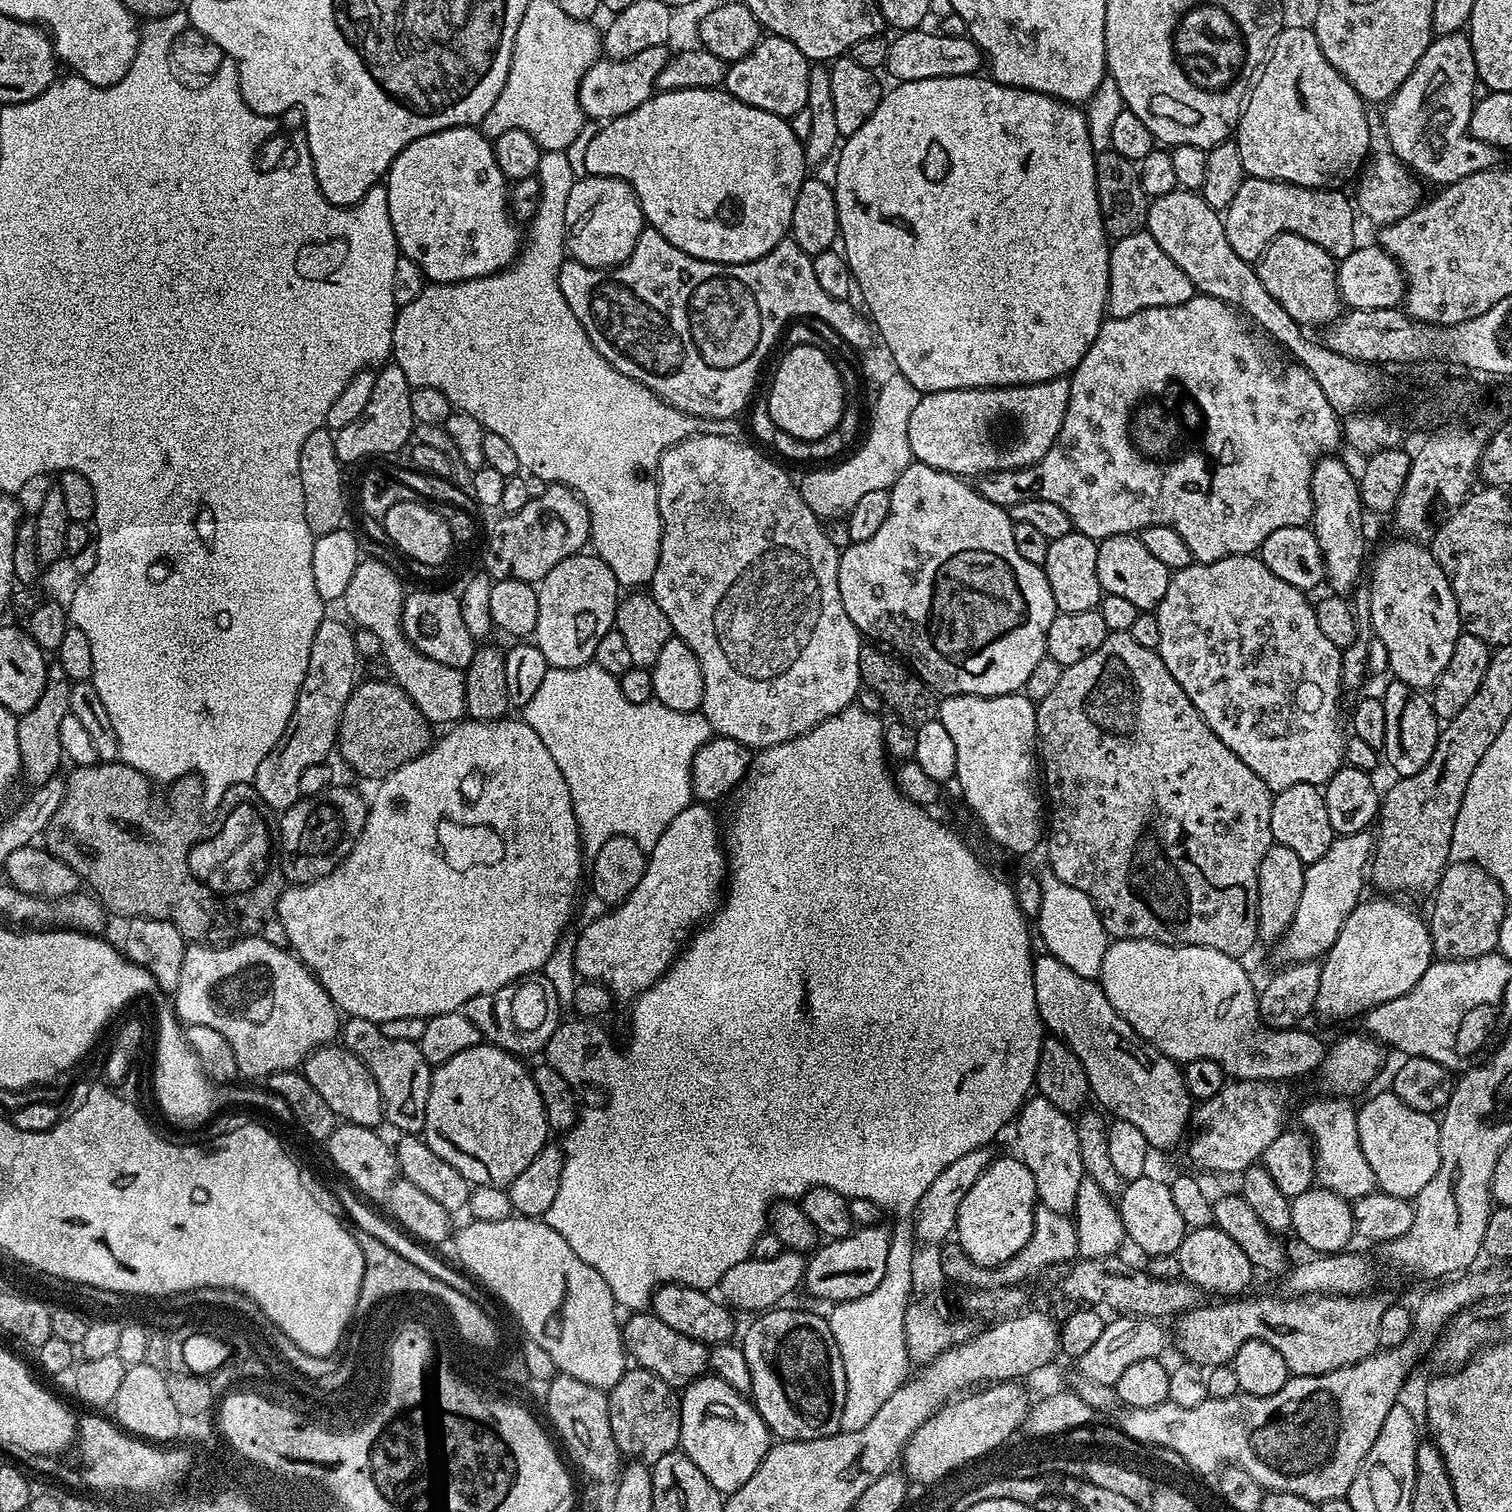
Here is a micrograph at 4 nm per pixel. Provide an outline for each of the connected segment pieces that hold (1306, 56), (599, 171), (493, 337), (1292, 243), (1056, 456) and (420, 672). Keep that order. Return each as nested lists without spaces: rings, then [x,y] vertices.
[[[1281,28],[1279,34],[1276,35],[1276,41],[1272,43],[1272,55],[1269,56],[1267,64],[1257,76],[1256,83],[1252,85],[1252,93],[1248,96],[1248,103],[1244,105],[1244,113],[1241,114],[1240,123],[1234,133],[1238,154],[1242,154],[1242,166],[1245,173],[1251,178],[1277,180],[1303,188],[1336,188],[1343,180],[1348,180],[1353,175],[1352,180],[1370,156],[1368,147],[1372,144],[1372,128],[1368,125],[1368,112],[1364,108],[1367,108],[1366,102],[1356,93],[1354,86],[1350,86],[1350,82],[1346,82],[1344,75],[1334,70],[1334,66],[1330,66],[1326,54],[1322,54],[1322,46],[1318,46],[1318,38],[1312,28]]]
[[[699,88],[656,92],[649,100],[642,102],[642,106],[630,110],[630,114],[622,114],[597,128],[600,129],[589,138],[588,145],[584,148],[583,171],[590,176],[625,180],[634,190],[642,206],[647,227],[658,230],[658,234],[662,234],[662,238],[666,238],[666,242],[670,242],[678,250],[706,262],[745,264],[770,254],[770,250],[774,250],[774,246],[778,246],[778,242],[785,240],[791,233],[794,202],[798,199],[798,190],[802,190],[802,182],[806,179],[806,172],[804,172],[806,161],[804,145],[794,134],[791,123],[785,117],[770,114],[766,110],[758,110],[754,106],[746,106],[746,102],[738,102],[738,98],[734,98],[720,88]]]
[[[541,151],[540,161],[536,175],[540,177],[542,186],[542,202],[538,210],[532,215],[532,219],[526,228],[526,239],[523,241],[520,254],[500,272],[495,272],[482,278],[470,278],[457,284],[429,283],[409,304],[399,305],[396,321],[394,322],[394,338],[392,339],[391,359],[406,374],[409,384],[413,388],[422,386],[434,386],[434,390],[442,390],[446,398],[450,398],[453,409],[458,412],[470,414],[470,418],[478,418],[485,432],[499,434],[505,442],[510,442],[514,449],[514,455],[518,457],[521,469],[525,473],[532,473],[545,480],[547,485],[561,484],[572,489],[583,501],[592,519],[592,531],[590,548],[595,555],[600,557],[610,571],[614,573],[617,584],[628,590],[636,590],[641,586],[651,585],[654,578],[654,570],[658,566],[660,557],[660,539],[662,538],[662,522],[658,510],[658,486],[656,475],[660,472],[660,459],[662,454],[670,446],[682,442],[688,436],[693,435],[698,428],[698,420],[695,416],[688,416],[682,410],[671,408],[670,405],[654,395],[642,382],[634,382],[634,378],[626,378],[590,342],[582,322],[570,310],[566,298],[562,298],[562,286],[558,286],[558,274],[562,270],[566,259],[566,202],[570,198],[570,186],[578,178],[578,172],[572,169],[572,160],[567,151],[545,152]]]
[[[1283,232],[1270,242],[1270,246],[1266,246],[1254,267],[1270,298],[1274,298],[1274,302],[1278,302],[1278,306],[1282,306],[1282,310],[1286,310],[1286,314],[1301,326],[1327,326],[1342,314],[1342,301],[1336,284],[1338,262],[1329,252],[1322,250],[1318,242],[1302,238],[1302,234]]]
[[[1193,294],[1178,306],[1162,306],[1142,310],[1126,318],[1105,319],[1098,330],[1098,338],[1094,338],[1090,350],[1086,350],[1086,358],[1082,358],[1068,380],[1070,398],[1066,418],[1062,418],[1062,430],[1058,430],[1058,438],[1050,450],[1046,450],[1046,454],[1042,454],[1042,458],[1029,468],[989,472],[987,476],[979,477],[974,484],[976,491],[982,498],[1009,510],[1022,499],[1022,494],[1029,500],[1054,502],[1061,510],[1066,510],[1066,514],[1070,514],[1075,531],[1097,542],[1111,536],[1138,534],[1150,526],[1170,526],[1170,530],[1178,530],[1186,546],[1190,546],[1193,561],[1202,564],[1218,562],[1227,556],[1255,553],[1260,544],[1266,542],[1266,537],[1274,534],[1274,530],[1282,530],[1282,526],[1307,525],[1312,519],[1310,480],[1314,466],[1322,456],[1335,453],[1336,447],[1342,444],[1342,420],[1334,406],[1326,402],[1322,386],[1314,382],[1305,368],[1295,362],[1289,363],[1289,368],[1272,368],[1271,362],[1256,349],[1255,338],[1248,336],[1248,328],[1249,321],[1233,305],[1213,296],[1199,294]]]
[[[361,559],[346,586],[342,601],[343,615],[356,628],[365,628],[382,641],[382,664],[388,667],[387,675],[393,684],[397,684],[414,706],[427,718],[429,725],[444,724],[451,726],[466,716],[466,682],[459,668],[447,668],[442,662],[426,658],[411,644],[402,630],[402,610],[406,587],[400,576],[388,564],[380,560]]]

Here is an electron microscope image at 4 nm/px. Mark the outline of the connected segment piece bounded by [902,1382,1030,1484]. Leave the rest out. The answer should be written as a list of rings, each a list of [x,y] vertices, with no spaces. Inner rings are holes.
[[[992,1382],[971,1394],[961,1395],[943,1404],[934,1415],[926,1418],[926,1422],[922,1422],[922,1426],[918,1426],[918,1430],[914,1430],[914,1434],[908,1440],[908,1445],[904,1447],[902,1471],[907,1479],[912,1482],[917,1480],[920,1484],[932,1484],[935,1480],[950,1475],[955,1468],[970,1463],[971,1460],[979,1461],[985,1451],[996,1446],[997,1442],[1011,1441],[1015,1432],[1019,1428],[1021,1431],[1022,1425],[1028,1419],[1030,1399],[1028,1400],[1027,1394],[1024,1393],[1022,1385],[1023,1383],[1020,1382]]]

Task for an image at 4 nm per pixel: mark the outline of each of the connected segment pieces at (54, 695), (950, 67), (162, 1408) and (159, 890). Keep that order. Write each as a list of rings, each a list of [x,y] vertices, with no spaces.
[[[58,660],[51,661],[47,668],[46,685],[42,686],[42,698],[30,706],[30,710],[19,713],[18,726],[18,754],[23,779],[29,780],[29,785],[39,786],[46,783],[52,776],[61,771],[60,760],[65,759],[60,741],[62,718],[70,715],[70,694],[72,681],[66,674]]]
[[[904,30],[891,37],[884,68],[893,76],[893,81],[905,84],[926,78],[958,78],[974,76],[981,71],[985,63],[984,53],[967,35],[942,36],[936,30],[924,31]]]
[[[149,1364],[127,1365],[122,1374],[122,1382],[118,1385],[118,1394],[114,1394],[114,1402],[110,1405],[115,1423],[144,1441],[172,1442],[176,1435],[180,1436],[180,1415],[170,1398],[170,1390],[166,1390],[167,1381],[168,1376],[161,1369]]]
[[[126,763],[81,764],[71,770],[73,772],[67,773],[66,776],[66,794],[62,798],[62,806],[58,806],[58,810],[54,810],[54,818],[50,818],[48,830],[44,833],[42,840],[47,851],[62,862],[66,862],[66,866],[70,866],[70,870],[74,870],[74,874],[78,874],[87,887],[88,884],[92,887],[89,888],[91,895],[104,905],[105,913],[111,914],[113,917],[133,916],[134,918],[165,920],[170,922],[170,926],[178,926],[178,930],[184,935],[185,941],[207,942],[212,946],[259,933],[260,927],[265,927],[269,923],[264,916],[264,912],[275,913],[276,903],[273,900],[252,900],[252,888],[256,888],[256,884],[260,884],[260,880],[272,880],[272,876],[268,876],[268,860],[274,855],[274,828],[273,825],[272,828],[268,825],[270,809],[264,805],[262,798],[251,783],[236,784],[230,793],[232,804],[225,803],[223,805],[223,808],[225,807],[224,813],[208,829],[204,829],[204,820],[200,817],[204,790],[201,787],[200,777],[195,774],[180,776],[177,780],[171,781],[169,788],[172,789],[169,790],[168,797],[165,798],[164,805],[160,808],[159,798],[152,793],[153,781]]]

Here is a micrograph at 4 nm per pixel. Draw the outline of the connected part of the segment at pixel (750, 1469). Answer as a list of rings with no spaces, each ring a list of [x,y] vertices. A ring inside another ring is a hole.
[[[705,1374],[683,1389],[680,1397],[682,1430],[680,1448],[706,1474],[721,1493],[738,1490],[758,1470],[770,1447],[766,1422],[747,1395],[734,1390],[722,1378]]]

